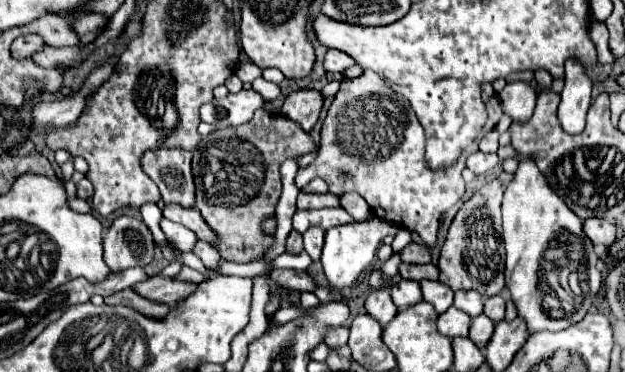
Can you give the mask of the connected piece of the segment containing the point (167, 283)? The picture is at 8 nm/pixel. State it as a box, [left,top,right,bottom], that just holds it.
[133,275,195,305]

